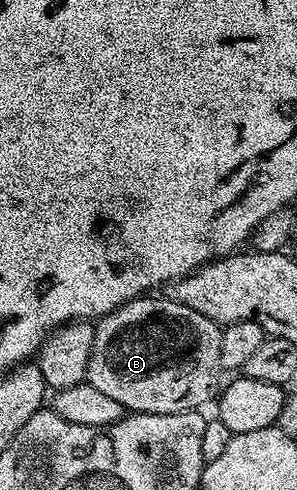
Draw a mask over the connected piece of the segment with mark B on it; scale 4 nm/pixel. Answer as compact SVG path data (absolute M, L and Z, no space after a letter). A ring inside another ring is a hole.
M143 297L133 299L124 305L120 305L112 313L103 315L101 319L94 323L94 340L92 341L92 353L88 357L88 369L86 370L86 382L92 385L92 389L100 389L107 397L112 397L112 401L120 401L123 409L130 413L141 413L151 415L152 413L184 413L185 411L197 411L205 408L205 403L215 398L219 390L220 382L218 378L224 375L220 365L220 337L222 327L213 323L204 313L188 309L188 305L180 305L172 297L166 299L150 299L154 297Z

